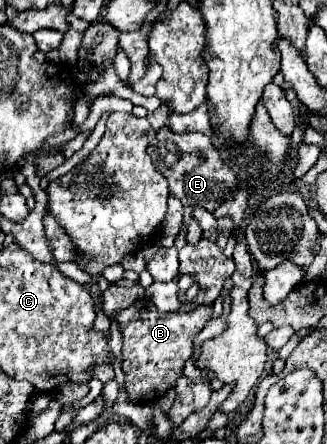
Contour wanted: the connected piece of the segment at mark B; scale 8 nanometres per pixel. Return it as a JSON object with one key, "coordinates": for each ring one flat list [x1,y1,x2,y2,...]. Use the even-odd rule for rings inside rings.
{"coordinates":[[136,300,132,306,116,312,112,320,118,324,124,348,122,348,122,370,128,400,134,404,150,404,174,388,180,378,184,362,192,356,192,340,212,318,212,306,200,304,192,312,158,312,148,300]]}

